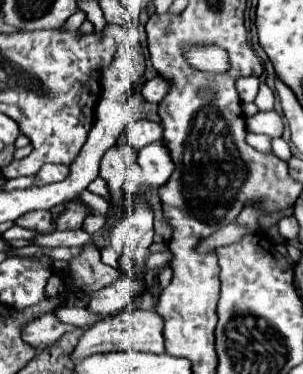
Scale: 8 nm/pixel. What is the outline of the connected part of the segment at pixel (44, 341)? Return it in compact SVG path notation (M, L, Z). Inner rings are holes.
M46 313L44 317L28 323L28 329L24 331L24 341L40 351L54 345L62 335L72 333L76 329L76 325L62 323L54 313Z

